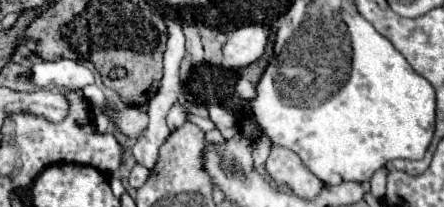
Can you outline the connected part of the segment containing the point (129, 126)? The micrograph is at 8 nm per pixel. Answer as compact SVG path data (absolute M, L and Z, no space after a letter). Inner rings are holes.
M84 97L84 101L86 101L88 107L92 109L92 115L94 115L94 117L98 117L100 113L108 115L108 117L112 119L114 127L116 127L124 137L134 137L134 139L138 139L138 137L144 135L144 131L146 131L146 127L148 127L148 113L142 111L140 107L128 107L128 105L126 105L124 109L114 109L108 101L104 103L104 107L96 105L94 101L90 101L90 99L86 99L86 97Z

